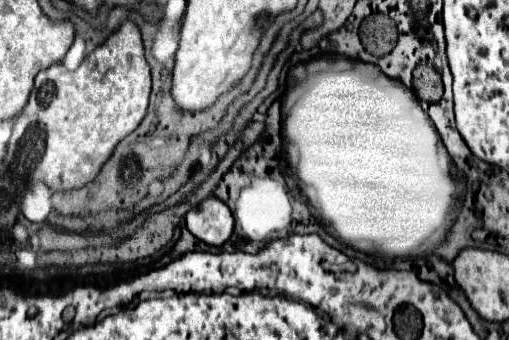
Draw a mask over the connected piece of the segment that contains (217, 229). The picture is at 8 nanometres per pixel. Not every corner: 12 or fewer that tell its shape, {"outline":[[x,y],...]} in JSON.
{"outline":[[210,196],[186,214],[202,242],[222,246],[234,232],[234,216]]}

